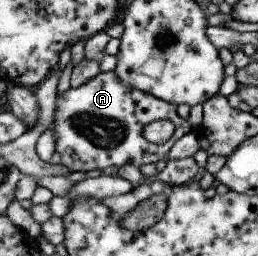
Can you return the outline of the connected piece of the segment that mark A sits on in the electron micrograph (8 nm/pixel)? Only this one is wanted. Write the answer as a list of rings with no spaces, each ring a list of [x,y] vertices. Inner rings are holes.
[[[113,71],[99,72],[92,79],[80,85],[77,88],[69,88],[58,99],[55,99],[55,110],[53,111],[53,123],[48,125],[54,130],[55,151],[60,155],[60,163],[65,165],[75,176],[80,172],[95,171],[97,174],[104,174],[113,171],[121,165],[134,165],[139,168],[140,165],[156,163],[156,161],[166,160],[170,147],[178,141],[186,132],[193,131],[193,128],[183,118],[176,114],[176,106],[166,103],[153,95],[132,89],[123,84]],[[158,120],[168,120],[173,123],[175,132],[172,137],[161,143],[154,145],[148,143],[143,136],[143,129],[146,124]]]

